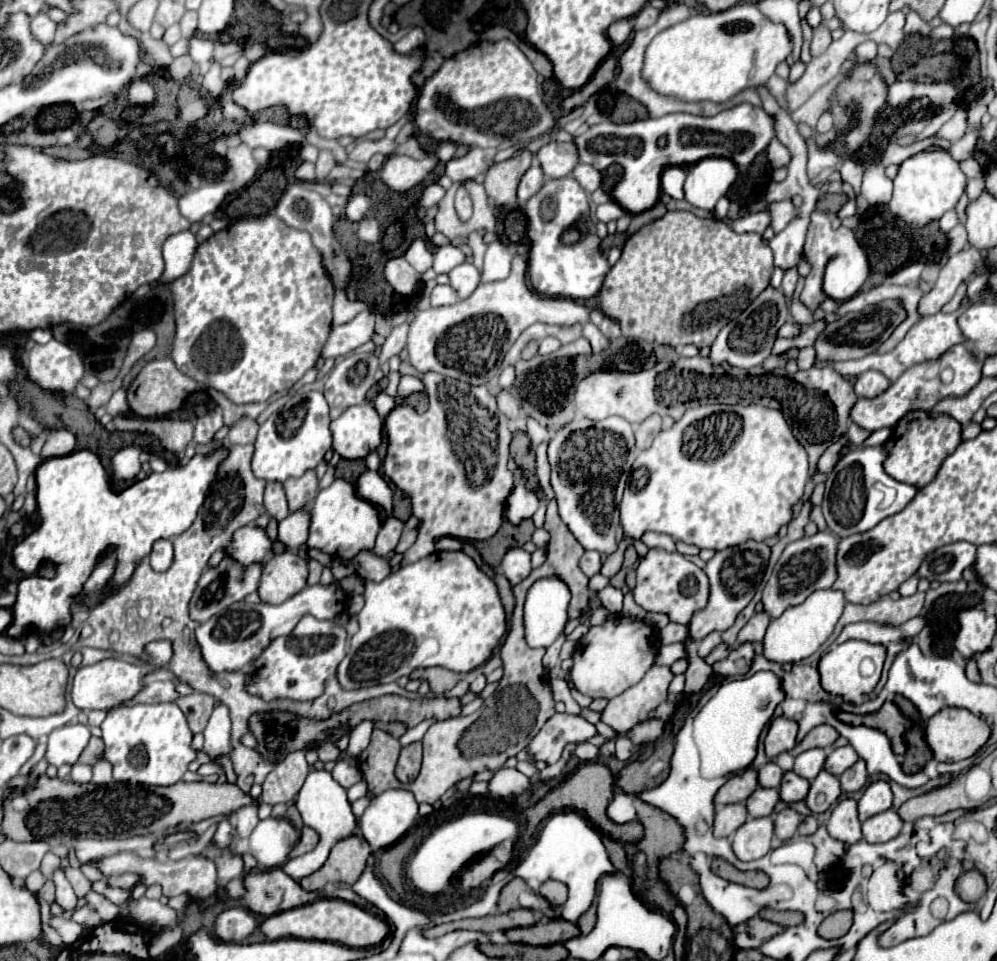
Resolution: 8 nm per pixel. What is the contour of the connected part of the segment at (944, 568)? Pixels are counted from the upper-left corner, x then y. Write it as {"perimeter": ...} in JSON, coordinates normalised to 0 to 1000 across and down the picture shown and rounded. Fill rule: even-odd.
{"perimeter":[[[958,563],[934,573],[922,588],[920,600],[930,605],[962,605],[968,590],[978,586],[980,569],[970,563]]]}

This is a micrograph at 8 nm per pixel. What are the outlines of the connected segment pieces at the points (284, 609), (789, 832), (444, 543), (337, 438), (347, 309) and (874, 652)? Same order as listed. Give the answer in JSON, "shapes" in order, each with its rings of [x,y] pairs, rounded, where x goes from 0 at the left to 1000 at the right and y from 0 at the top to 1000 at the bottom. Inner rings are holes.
{"shapes":[[[[340,609],[306,611],[302,617],[294,619],[290,625],[282,630],[270,630],[270,627],[252,630],[240,625],[238,630],[230,630],[228,638],[212,642],[210,646],[202,648],[196,655],[196,665],[200,669],[204,688],[210,698],[214,700],[242,698],[250,694],[270,673],[274,665],[290,661],[304,644],[304,640],[316,640],[318,644],[334,644],[338,638],[346,636],[346,627],[348,627],[348,619]]],[[[785,842],[781,848],[777,848],[777,871],[783,875],[795,873],[803,856],[803,848],[795,842]]],[[[444,559],[439,561],[436,566],[437,573],[460,573],[463,571],[463,563],[454,559]]],[[[372,419],[356,421],[354,426],[348,426],[340,436],[332,438],[332,451],[334,451],[334,467],[340,469],[346,478],[366,478],[372,469],[378,469],[384,459],[384,436],[380,434],[378,426]]],[[[344,303],[336,305],[334,313],[334,338],[342,338],[352,334],[358,326],[362,326],[368,317],[364,313],[352,313]]],[[[848,667],[846,671],[840,671],[836,677],[827,680],[821,686],[819,698],[821,698],[821,704],[823,704],[823,715],[831,723],[842,725],[844,732],[856,732],[860,727],[864,727],[864,723],[872,723],[880,715],[888,686],[890,686],[890,673],[888,671],[872,669],[872,667]],[[870,684],[878,690],[878,700],[872,702],[872,704],[866,704],[864,702],[864,688],[870,686]]]]}

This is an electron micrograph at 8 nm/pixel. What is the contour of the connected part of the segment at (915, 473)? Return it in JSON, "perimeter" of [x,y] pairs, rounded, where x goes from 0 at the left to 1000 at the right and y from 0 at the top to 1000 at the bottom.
{"perimeter":[[[926,426],[912,428],[896,444],[896,453],[886,463],[886,467],[890,471],[890,478],[886,480],[886,488],[896,498],[916,505],[920,509],[926,509],[940,496],[946,480],[958,471],[958,467],[964,463],[964,459],[966,459],[964,440],[958,438],[954,432],[926,428]]]}

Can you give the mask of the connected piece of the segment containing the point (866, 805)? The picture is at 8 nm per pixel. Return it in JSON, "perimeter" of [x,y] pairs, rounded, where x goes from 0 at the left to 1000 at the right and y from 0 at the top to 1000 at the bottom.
{"perimeter":[[[890,813],[874,815],[862,831],[862,854],[868,854],[880,846],[894,842],[894,819]]]}

